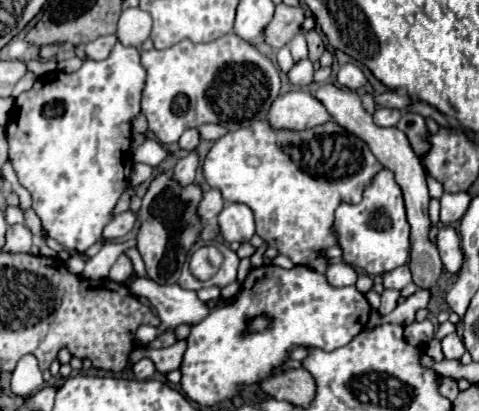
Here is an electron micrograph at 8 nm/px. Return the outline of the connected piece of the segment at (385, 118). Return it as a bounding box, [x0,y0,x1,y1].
[374,107,400,127]

